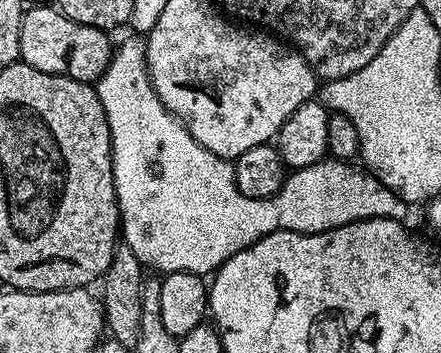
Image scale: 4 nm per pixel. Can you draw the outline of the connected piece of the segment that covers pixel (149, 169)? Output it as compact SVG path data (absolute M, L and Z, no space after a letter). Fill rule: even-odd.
M140 36L131 37L113 49L106 72L96 79L94 85L110 124L112 171L116 199L120 205L122 242L132 249L134 256L138 256L145 267L153 266L160 270L156 272L161 275L190 272L208 276L219 270L223 262L230 260L230 256L242 252L242 248L250 248L250 244L279 230L317 234L367 218L407 219L409 203L390 192L390 188L386 188L386 184L379 182L367 169L348 160L321 160L301 170L292 170L285 177L284 187L273 198L242 196L234 180L233 163L202 148L202 144L198 144L198 140L190 136L183 122L162 104L148 75L145 39Z

